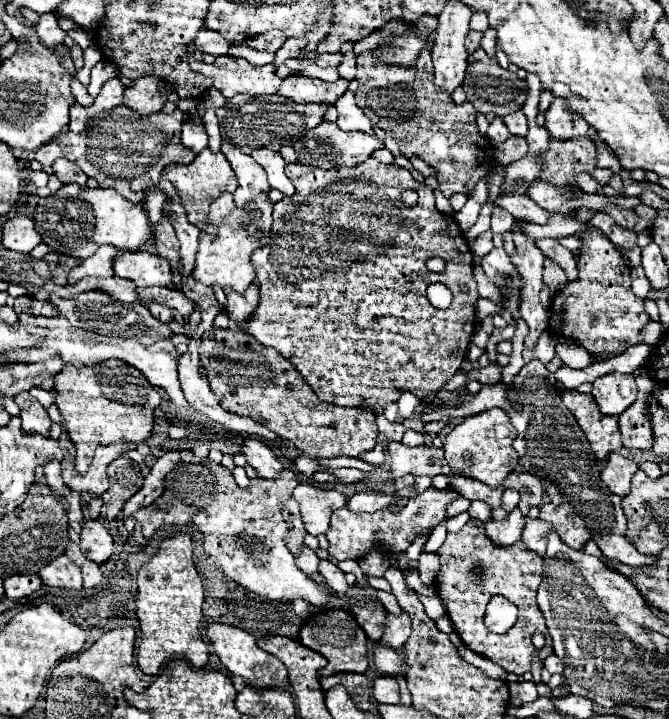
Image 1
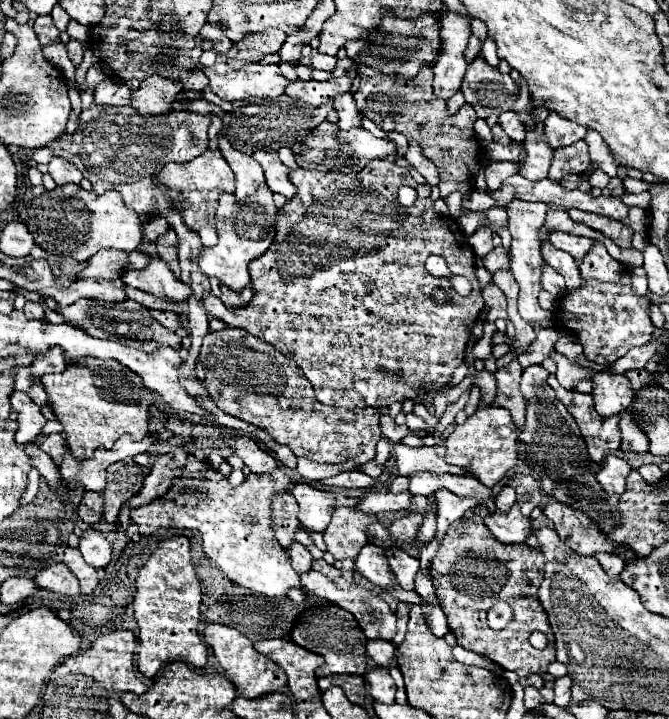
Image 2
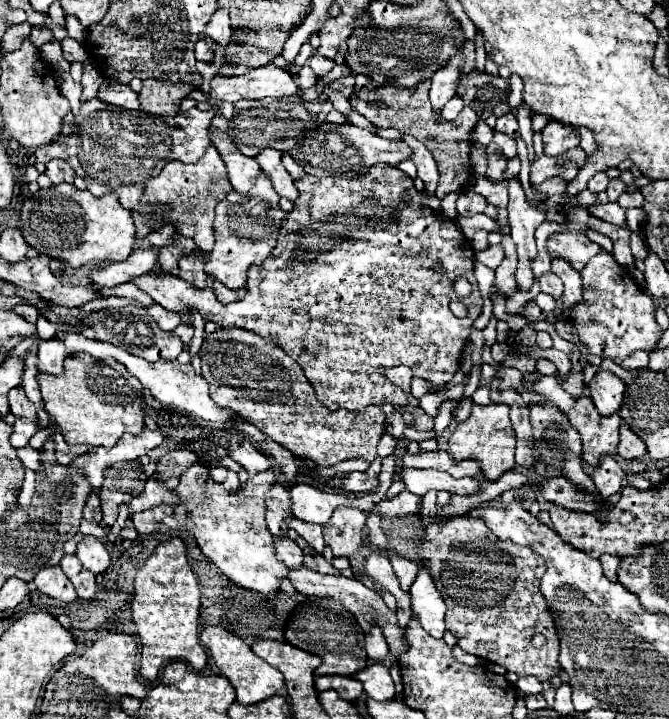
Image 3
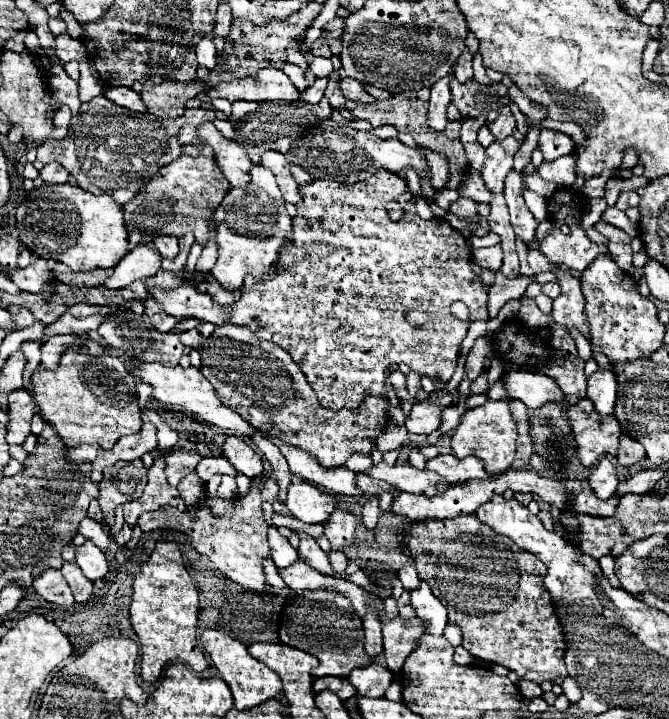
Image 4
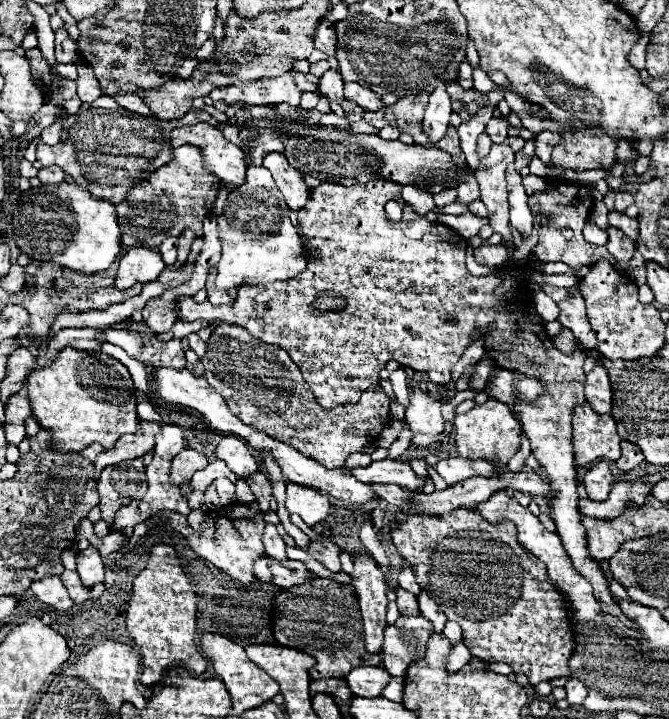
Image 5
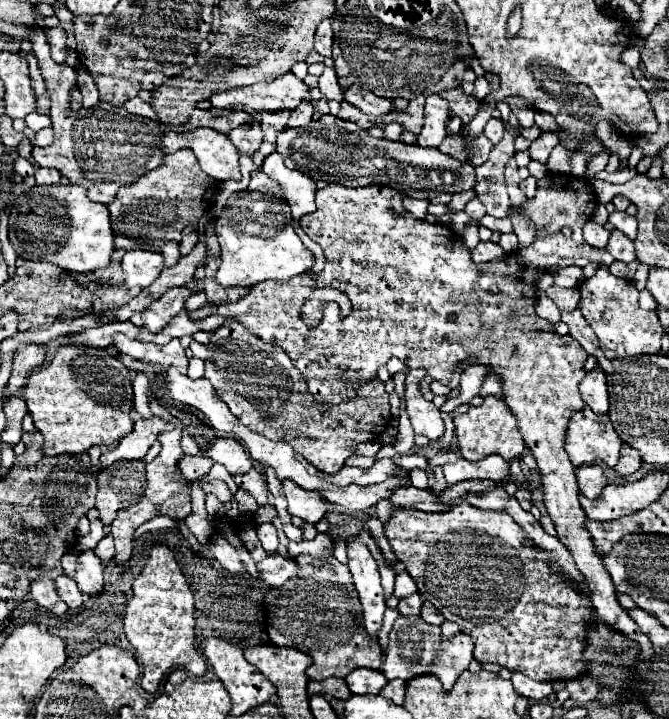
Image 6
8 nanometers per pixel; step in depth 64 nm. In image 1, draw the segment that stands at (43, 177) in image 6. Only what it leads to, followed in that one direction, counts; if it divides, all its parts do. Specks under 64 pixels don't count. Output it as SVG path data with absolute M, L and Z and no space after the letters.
M56 160L52 164L52 170L56 174L56 178L62 182L62 184L68 184L68 182L76 182L76 184L86 184L86 174L82 170L78 170L78 166L74 162L68 162L68 160Z

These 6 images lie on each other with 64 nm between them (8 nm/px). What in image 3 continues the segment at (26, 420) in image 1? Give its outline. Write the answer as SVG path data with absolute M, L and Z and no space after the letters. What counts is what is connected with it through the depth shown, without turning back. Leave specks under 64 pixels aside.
M12 388L12 392L8 392L8 400L10 400L10 412L16 418L12 424L10 444L14 448L22 448L36 432L36 410L34 404L26 398L22 388Z

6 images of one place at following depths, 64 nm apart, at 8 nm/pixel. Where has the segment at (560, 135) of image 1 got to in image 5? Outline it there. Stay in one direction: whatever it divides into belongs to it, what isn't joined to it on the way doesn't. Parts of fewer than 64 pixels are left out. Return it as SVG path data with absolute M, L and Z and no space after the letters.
M540 132L534 140L534 156L538 156L546 166L550 164L550 154L552 148L560 142L560 134L558 132Z

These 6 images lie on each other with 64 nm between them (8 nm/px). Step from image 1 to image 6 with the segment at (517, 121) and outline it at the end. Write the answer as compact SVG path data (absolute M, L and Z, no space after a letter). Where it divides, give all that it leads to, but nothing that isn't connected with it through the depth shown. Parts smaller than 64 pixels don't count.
M490 118L486 128L484 128L484 136L492 142L492 144L498 144L502 140L502 134L504 134L504 124L502 120L496 120L496 118Z

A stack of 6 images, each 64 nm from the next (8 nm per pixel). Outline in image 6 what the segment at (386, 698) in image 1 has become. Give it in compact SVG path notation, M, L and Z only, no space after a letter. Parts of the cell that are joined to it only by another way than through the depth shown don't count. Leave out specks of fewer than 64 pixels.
M358 668L356 672L350 672L344 680L352 694L378 694L388 684L382 672L368 668Z

